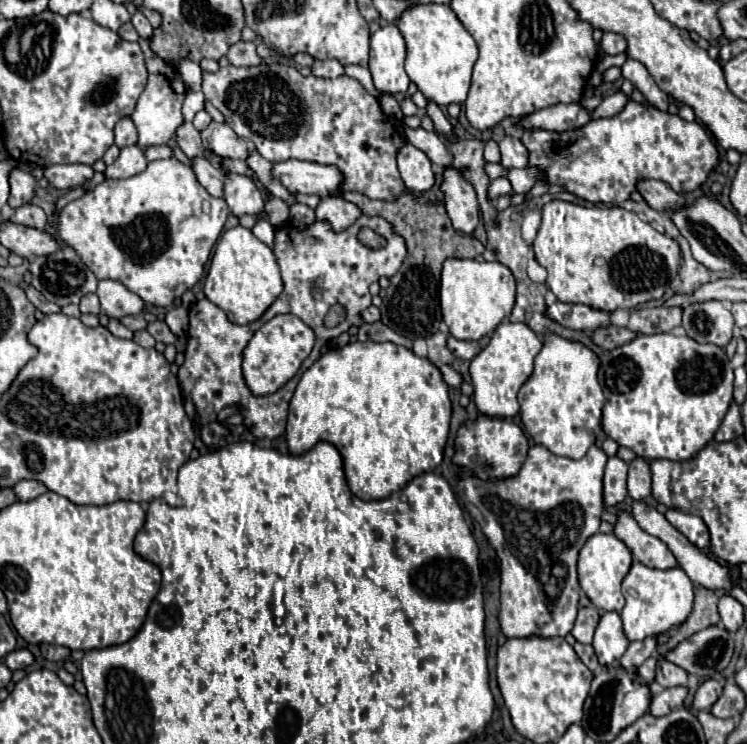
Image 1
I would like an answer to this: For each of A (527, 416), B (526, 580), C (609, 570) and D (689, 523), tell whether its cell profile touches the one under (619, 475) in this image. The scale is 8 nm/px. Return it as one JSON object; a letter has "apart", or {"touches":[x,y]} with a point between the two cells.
{"A":"apart","B":{"touches":[602,483]},"C":"apart","D":"apart"}

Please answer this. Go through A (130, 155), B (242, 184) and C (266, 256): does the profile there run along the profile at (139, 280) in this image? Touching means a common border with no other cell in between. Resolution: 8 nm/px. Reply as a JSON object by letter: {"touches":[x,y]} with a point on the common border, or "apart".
{"A":{"touches":[130,176]},"B":{"touches":[227,205]},"C":{"touches":[211,254]}}

